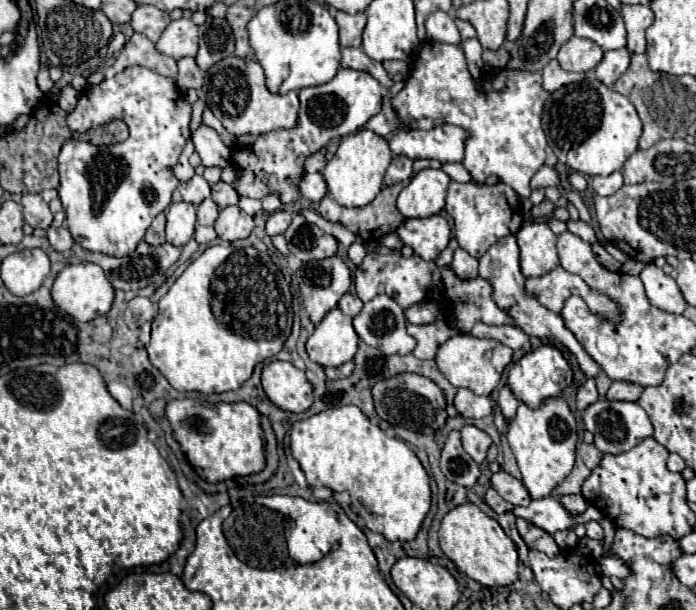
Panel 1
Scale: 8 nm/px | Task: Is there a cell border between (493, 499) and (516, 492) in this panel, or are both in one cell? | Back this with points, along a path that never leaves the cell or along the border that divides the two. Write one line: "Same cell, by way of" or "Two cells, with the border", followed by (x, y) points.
Two cells, with the border (491, 486), (494, 489), (496, 489), (496, 491), (498, 491), (498, 493), (506, 501), (508, 501), (508, 503), (512, 503), (512, 505), (515, 506)

